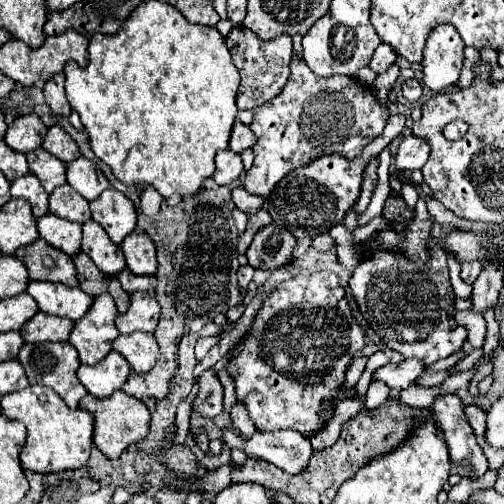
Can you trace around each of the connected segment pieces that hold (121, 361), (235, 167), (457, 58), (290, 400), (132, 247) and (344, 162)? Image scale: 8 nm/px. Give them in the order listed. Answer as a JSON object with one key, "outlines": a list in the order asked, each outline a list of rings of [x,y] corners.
{"outlines":[[[[109,351],[99,365],[81,365],[77,369],[79,381],[95,397],[109,397],[127,381],[129,373],[127,359],[117,351]]],[[[229,149],[225,151],[219,151],[215,155],[215,165],[217,165],[217,171],[213,175],[213,179],[219,183],[219,185],[229,185],[233,181],[239,179],[239,175],[243,173],[243,163],[241,163],[241,157]]],[[[439,25],[431,31],[423,49],[423,83],[431,91],[455,85],[463,67],[463,41],[453,25]]],[[[329,271],[313,275],[295,275],[281,283],[261,305],[247,329],[243,343],[237,343],[237,353],[227,363],[227,373],[233,377],[237,399],[247,407],[247,413],[259,431],[295,429],[305,437],[317,435],[325,427],[321,411],[325,401],[335,399],[335,391],[343,391],[343,379],[349,369],[357,343],[367,343],[365,329],[355,321],[345,299],[345,289],[339,277]]],[[[133,231],[121,243],[121,251],[127,261],[127,269],[135,275],[155,275],[157,259],[155,259],[155,243],[143,231]]],[[[389,115],[383,133],[379,137],[375,137],[363,149],[357,159],[349,161],[349,159],[345,159],[337,153],[323,155],[323,157],[315,159],[311,165],[299,167],[299,169],[291,171],[289,175],[285,175],[275,185],[275,191],[271,191],[271,195],[265,199],[267,211],[273,217],[273,223],[277,227],[287,229],[295,239],[303,239],[303,237],[313,239],[321,233],[327,233],[331,227],[343,223],[343,215],[359,199],[365,165],[368,165],[373,158],[377,157],[395,137],[399,137],[403,127],[405,127],[403,115]]]]}

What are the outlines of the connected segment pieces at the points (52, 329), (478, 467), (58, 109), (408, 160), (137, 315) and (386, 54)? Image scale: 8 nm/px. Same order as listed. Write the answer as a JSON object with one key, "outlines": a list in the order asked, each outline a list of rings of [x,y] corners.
{"outlines":[[[[39,311],[33,319],[29,319],[21,329],[21,337],[27,343],[37,341],[67,341],[69,333],[73,329],[73,321],[65,317],[55,317]]],[[[443,395],[435,399],[435,421],[445,433],[451,461],[457,465],[461,477],[481,477],[487,469],[487,457],[483,455],[477,437],[463,413],[463,403],[457,395]]],[[[59,73],[59,75],[53,75],[45,87],[43,87],[43,93],[45,93],[45,101],[47,105],[51,107],[51,111],[59,117],[69,117],[71,113],[71,107],[65,99],[65,75]]],[[[403,137],[399,149],[395,153],[395,169],[397,171],[413,171],[421,169],[429,159],[429,145],[419,137]]],[[[135,291],[131,293],[131,305],[127,313],[121,313],[115,319],[115,325],[121,333],[147,331],[153,333],[159,321],[159,303],[151,293]]],[[[381,43],[381,45],[375,49],[369,67],[373,69],[373,73],[379,75],[379,73],[385,73],[385,71],[395,63],[395,59],[397,59],[397,53],[395,53],[387,43]]]]}

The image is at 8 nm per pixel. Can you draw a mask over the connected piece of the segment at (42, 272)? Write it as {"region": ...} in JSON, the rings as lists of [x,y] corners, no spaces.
{"region":[[[35,239],[31,245],[23,245],[15,251],[15,257],[23,261],[29,271],[29,279],[53,281],[69,287],[77,287],[77,271],[71,257],[55,247],[49,247],[43,239]]]}

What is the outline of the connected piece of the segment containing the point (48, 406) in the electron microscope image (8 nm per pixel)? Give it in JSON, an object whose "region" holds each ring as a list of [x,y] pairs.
{"region":[[[33,385],[1,397],[3,415],[23,421],[27,427],[27,441],[21,449],[23,469],[37,473],[51,473],[63,469],[79,469],[87,463],[93,447],[93,415],[83,409],[69,409],[49,387]]]}

